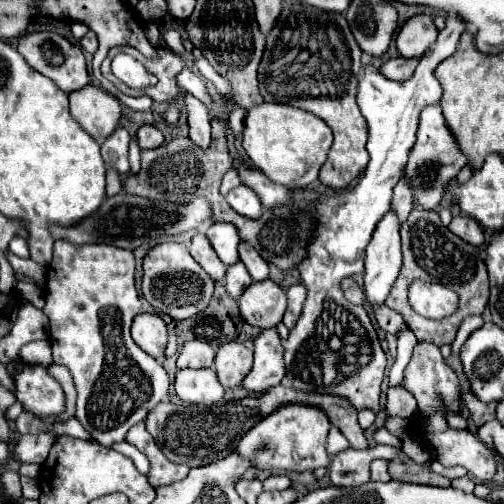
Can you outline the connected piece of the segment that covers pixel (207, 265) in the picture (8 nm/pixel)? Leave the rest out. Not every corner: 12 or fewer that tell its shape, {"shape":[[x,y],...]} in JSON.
{"shape":[[196,234],[190,242],[190,254],[220,282],[226,266],[216,256],[204,234]]}

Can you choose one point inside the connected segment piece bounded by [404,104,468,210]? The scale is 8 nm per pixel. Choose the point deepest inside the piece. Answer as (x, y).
(436, 147)

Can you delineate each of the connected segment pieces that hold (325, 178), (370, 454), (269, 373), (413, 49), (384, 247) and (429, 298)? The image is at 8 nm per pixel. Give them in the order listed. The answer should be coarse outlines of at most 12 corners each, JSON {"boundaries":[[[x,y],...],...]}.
{"boundaries":[[[288,4],[258,70],[264,102],[320,116],[320,182],[368,164],[362,50],[344,16]],[[378,444],[348,448],[332,456],[334,486],[362,486],[374,458],[392,460],[398,448]],[[276,328],[254,338],[254,366],[242,386],[264,392],[286,374]],[[416,14],[400,28],[396,48],[420,58],[436,40],[428,14]],[[388,212],[366,248],[364,292],[382,304],[400,272],[400,220]],[[414,280],[408,302],[424,318],[458,310],[458,294],[442,284]]]}

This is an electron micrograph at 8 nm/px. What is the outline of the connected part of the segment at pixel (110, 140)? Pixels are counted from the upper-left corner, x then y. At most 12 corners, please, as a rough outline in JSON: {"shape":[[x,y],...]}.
{"shape":[[122,126],[102,142],[104,162],[130,172],[130,134]]}

